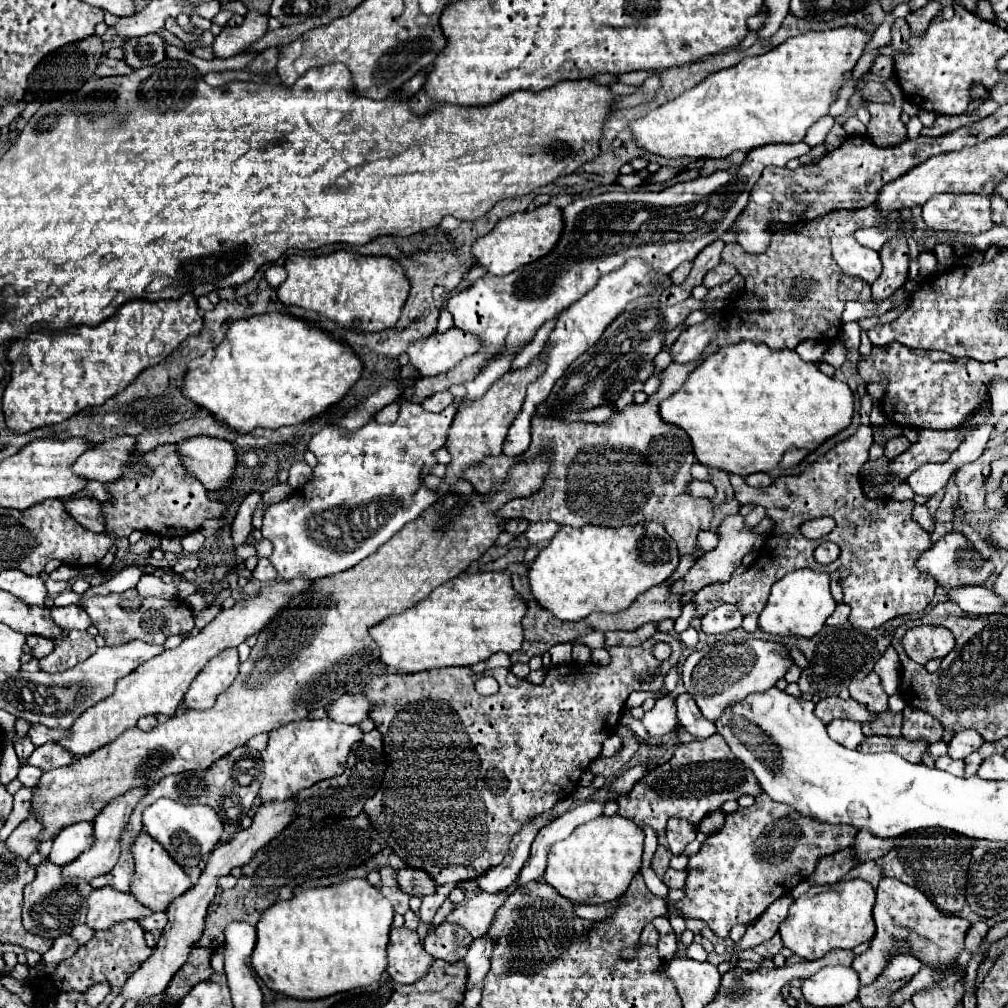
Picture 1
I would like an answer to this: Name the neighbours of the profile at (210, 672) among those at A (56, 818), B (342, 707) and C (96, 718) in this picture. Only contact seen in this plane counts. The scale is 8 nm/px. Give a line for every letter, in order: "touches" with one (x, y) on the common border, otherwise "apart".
A: touches (219, 694)
B: apart
C: touches (201, 669)

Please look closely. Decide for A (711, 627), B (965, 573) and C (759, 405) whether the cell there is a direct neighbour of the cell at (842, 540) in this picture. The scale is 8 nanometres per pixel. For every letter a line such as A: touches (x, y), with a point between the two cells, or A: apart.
A: touches (726, 603)
B: touches (925, 572)
C: touches (737, 474)

